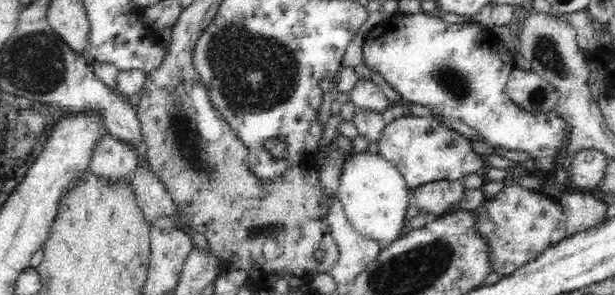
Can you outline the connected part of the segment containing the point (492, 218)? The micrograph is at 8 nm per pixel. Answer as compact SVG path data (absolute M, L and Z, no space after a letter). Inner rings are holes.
M506 181L495 199L485 198L483 206L477 208L477 216L479 231L491 243L491 267L503 277L568 236L566 215L559 201L545 197L537 190L525 189L513 181Z

